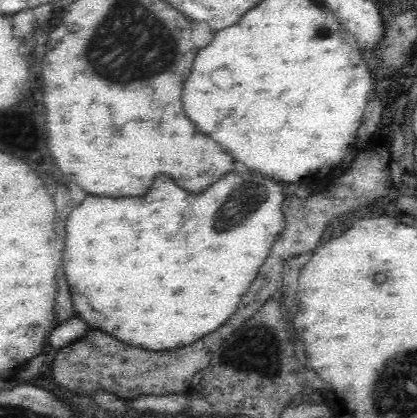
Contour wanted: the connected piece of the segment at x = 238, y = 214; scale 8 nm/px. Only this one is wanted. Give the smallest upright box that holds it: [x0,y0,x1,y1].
[65,171,285,351]

